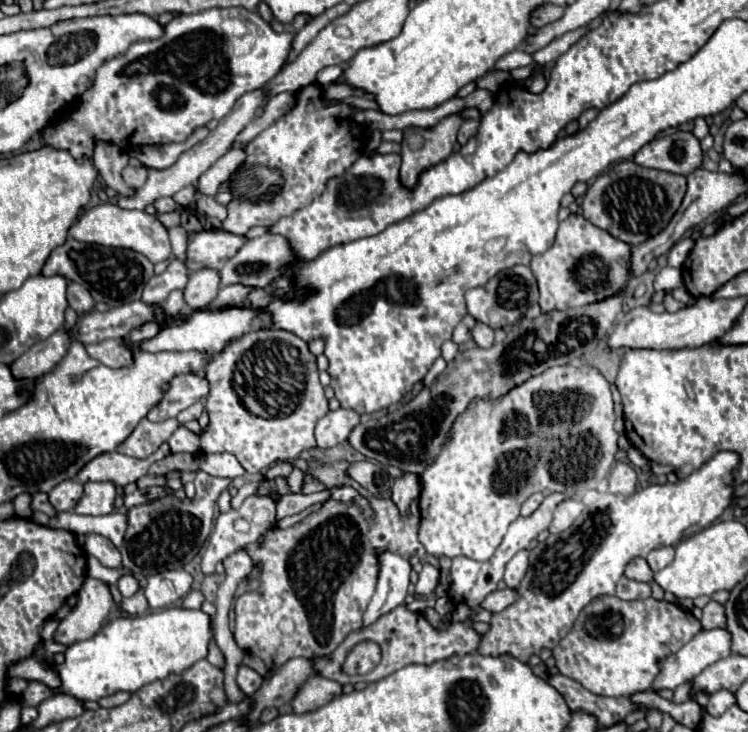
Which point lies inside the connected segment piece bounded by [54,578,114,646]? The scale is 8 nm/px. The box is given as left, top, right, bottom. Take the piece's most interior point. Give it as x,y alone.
95,604

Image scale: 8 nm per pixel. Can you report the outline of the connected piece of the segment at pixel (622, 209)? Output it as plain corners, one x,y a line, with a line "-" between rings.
624,160
616,166
610,166
592,182
582,202
582,214
594,226
634,246
646,242
650,236
656,236
658,232
662,232
662,228
666,228
666,224
670,224
670,216
674,216
678,204
682,204
684,194
684,176
642,168
632,160

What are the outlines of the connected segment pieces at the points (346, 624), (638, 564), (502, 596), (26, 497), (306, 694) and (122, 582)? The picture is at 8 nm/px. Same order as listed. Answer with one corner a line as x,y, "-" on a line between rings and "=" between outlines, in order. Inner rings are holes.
370,498
370,504
376,512
376,520
368,522
356,504
352,502
336,502
328,500
318,512
310,514
306,520
290,526
290,528
270,528
264,538
266,544
250,544
246,546
246,552
252,556
254,562
262,564
262,576
258,590
246,592
236,600
236,630
234,638
236,644
250,652
252,656
258,656
270,676
274,668
280,668
290,658
296,656
330,656
336,646
350,634
362,628
362,612
368,606
378,578
378,560
376,556
384,550
398,552
404,558
418,556
424,558
426,550
418,542
418,524
420,518
408,516
400,518
398,508
392,500
384,498
=
634,558
624,572
626,578
638,580
638,582
652,582
652,570
644,558
=
512,588
496,590
496,592
492,592
490,596
486,596
486,598
482,600
480,608
484,608
484,610
488,610
488,612
494,614
494,612
500,612
500,610
504,610
506,606
510,606
516,598
518,598
518,596
516,596
516,590
512,590
=
22,494
14,498
14,510
18,518
32,518
32,510
30,510
30,494
=
312,676
296,694
292,700
294,712
310,712
310,708
322,708
322,704
328,704
334,700
334,696
342,694
342,684
328,680
324,676
=
124,574
124,576
118,580
118,590
122,592
124,598
134,596
134,594
140,590
140,582
138,582
136,576
132,576
132,574

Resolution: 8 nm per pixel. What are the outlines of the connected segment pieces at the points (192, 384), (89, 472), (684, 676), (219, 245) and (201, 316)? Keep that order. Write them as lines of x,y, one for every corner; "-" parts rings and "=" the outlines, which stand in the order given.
196,374
176,376
170,384
170,390
164,394
162,402
154,410
150,410
148,420
162,422
166,418
174,418
174,416
178,416
180,410
192,406
206,394
208,394
206,378
200,378
=
167,442
162,444
159,449
154,456
144,458
144,460
130,458
120,452
102,454
84,466
84,470
78,474
78,480
82,484
86,484
86,482
114,482
120,486
128,486
128,484
136,482
138,478
146,476
148,468
154,460
161,460
164,458
162,456
171,453
=
716,628
708,632
698,632
686,646
676,654
660,660
660,672
654,678
652,692
668,688
674,690
684,682
690,682
698,672
718,662
720,658
730,656
730,634
726,628
=
202,230
188,238
188,250
184,266
188,272
196,272
200,268
220,270
230,256
234,256
240,246
246,242
244,236
236,236
224,230
=
224,308
224,310
198,310
198,312
190,312
188,314
190,320
186,320
180,326
170,326
158,332
158,336
154,336
152,340
142,342
142,348
148,352
162,352
162,350
178,350
178,352
186,352
186,350
202,350
202,352
220,352
230,340
240,338
244,332
248,332
254,326
254,320
258,316
258,312
254,308

